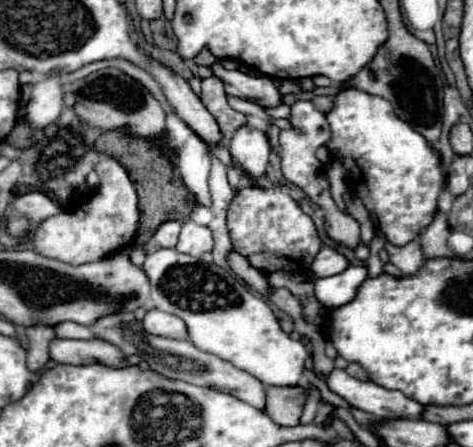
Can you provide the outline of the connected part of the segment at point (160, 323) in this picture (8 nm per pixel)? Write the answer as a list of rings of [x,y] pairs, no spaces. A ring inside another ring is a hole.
[[[154,308],[154,310],[150,310],[146,314],[142,324],[144,324],[144,330],[148,334],[156,334],[156,336],[164,336],[164,338],[174,338],[174,340],[188,340],[186,324],[178,316],[172,316],[168,312],[160,312],[160,310]]]

